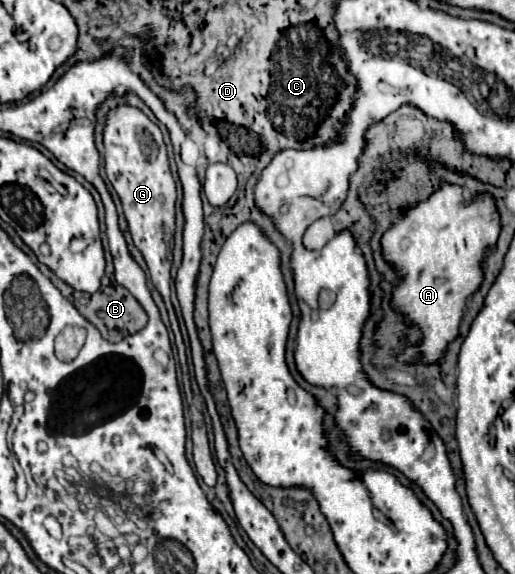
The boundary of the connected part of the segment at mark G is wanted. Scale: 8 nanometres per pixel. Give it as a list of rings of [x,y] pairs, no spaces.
[[[120,106],[108,114],[106,130],[104,130],[104,148],[106,148],[106,154],[104,154],[106,176],[122,200],[122,210],[128,220],[128,228],[130,228],[134,246],[142,252],[142,256],[148,264],[148,270],[150,270],[150,280],[156,286],[156,290],[162,294],[168,312],[174,344],[177,347],[178,362],[182,371],[182,386],[186,401],[187,397],[193,397],[193,392],[186,346],[171,302],[172,256],[170,256],[170,248],[174,244],[176,198],[178,196],[176,196],[176,182],[174,182],[170,166],[168,166],[166,144],[162,140],[160,128],[154,122],[150,122],[146,114],[142,114],[136,108],[130,108],[130,106]]]

